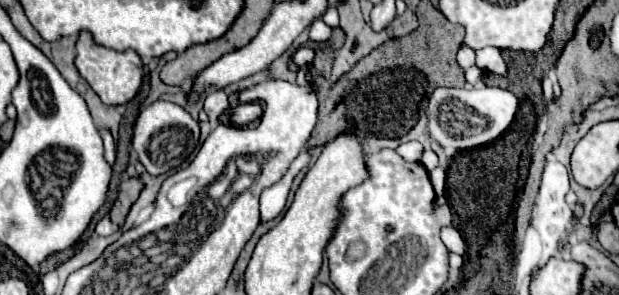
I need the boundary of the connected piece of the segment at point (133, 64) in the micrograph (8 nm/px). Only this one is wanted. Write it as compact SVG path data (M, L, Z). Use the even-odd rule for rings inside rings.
M82 32L76 42L76 60L74 60L80 76L90 84L90 88L100 96L100 100L108 106L128 104L142 84L142 62L140 56L132 50L128 52L112 52L108 48L100 48L94 44L88 32Z

